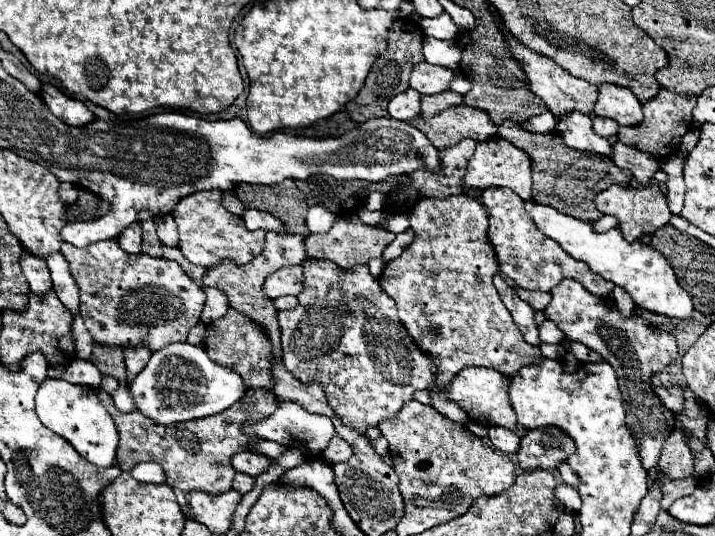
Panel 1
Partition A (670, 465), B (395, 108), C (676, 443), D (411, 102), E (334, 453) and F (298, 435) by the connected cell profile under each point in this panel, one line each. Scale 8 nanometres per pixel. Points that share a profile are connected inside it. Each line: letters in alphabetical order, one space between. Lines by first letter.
A C
B D
E
F

